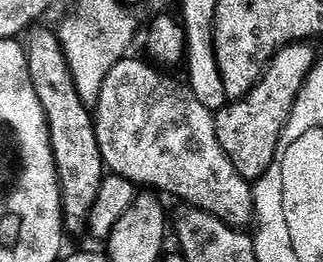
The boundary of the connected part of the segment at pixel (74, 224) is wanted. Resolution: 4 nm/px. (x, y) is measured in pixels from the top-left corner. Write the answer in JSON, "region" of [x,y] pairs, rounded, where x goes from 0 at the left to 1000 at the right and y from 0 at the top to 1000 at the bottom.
{"region":[[[127,107],[87,115],[90,156],[74,160],[77,221],[108,363],[121,363],[121,393],[152,462],[152,515],[164,527],[164,615],[176,626],[176,683],[189,695],[189,821],[201,836],[204,893],[260,893],[282,790],[294,790],[307,714],[331,672],[325,611],[307,576],[291,450],[248,385],[180,130],[164,111]]]}

